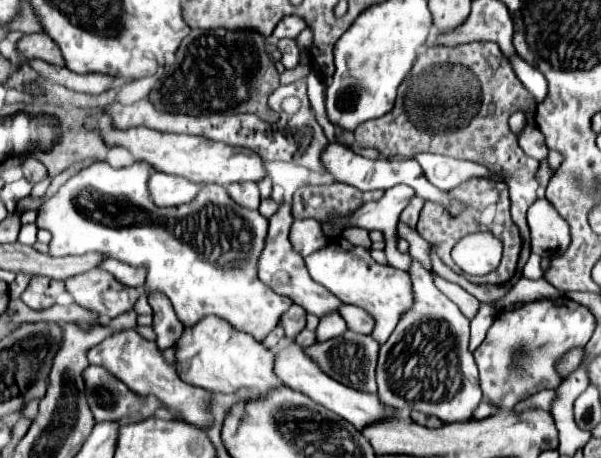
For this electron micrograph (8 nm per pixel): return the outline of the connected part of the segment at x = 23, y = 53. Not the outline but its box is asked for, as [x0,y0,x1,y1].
[16,34,62,66]

